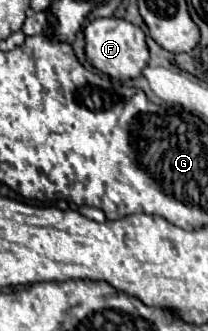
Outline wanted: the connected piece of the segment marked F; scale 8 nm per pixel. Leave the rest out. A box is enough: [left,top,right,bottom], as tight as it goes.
[83,17,149,81]

